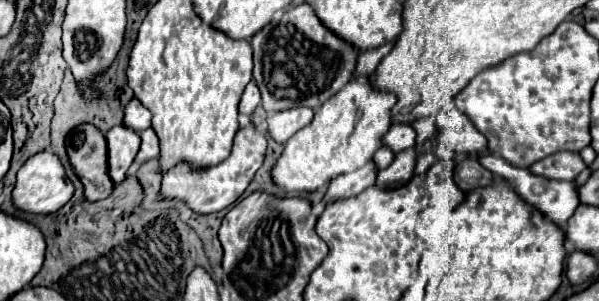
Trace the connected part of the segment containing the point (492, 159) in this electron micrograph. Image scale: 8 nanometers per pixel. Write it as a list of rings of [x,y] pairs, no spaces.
[[[487,154],[481,156],[479,162],[491,170],[493,174],[503,176],[505,180],[511,182],[511,186],[515,188],[515,192],[519,192],[519,196],[523,196],[523,200],[527,200],[529,204],[533,204],[535,208],[539,208],[545,216],[549,216],[555,224],[559,224],[561,228],[567,224],[567,218],[575,212],[575,208],[579,206],[579,188],[575,182],[561,182],[561,180],[547,180],[543,176],[535,176],[529,168],[517,168],[513,164],[507,164],[507,160],[503,160],[501,156],[495,154]]]

